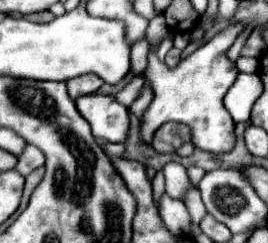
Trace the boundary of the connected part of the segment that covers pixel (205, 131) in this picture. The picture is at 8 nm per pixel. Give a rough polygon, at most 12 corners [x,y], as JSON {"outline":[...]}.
{"outline":[[242,21],[168,69],[148,54],[154,99],[142,139],[178,121],[194,147],[234,149],[224,95],[238,69],[228,61]]}

